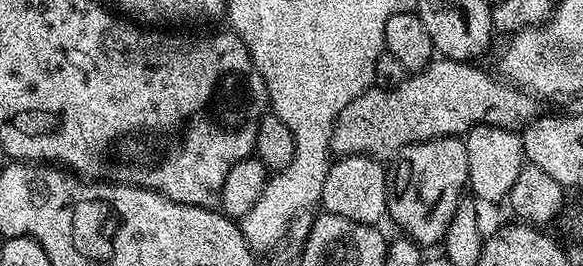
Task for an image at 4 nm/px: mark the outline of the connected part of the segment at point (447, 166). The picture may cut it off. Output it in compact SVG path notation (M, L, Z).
M462 136L434 137L432 141L422 141L419 145L405 147L394 158L393 164L395 164L395 170L393 168L390 170L387 183L387 217L395 220L395 225L399 228L398 232L404 237L411 238L416 245L438 246L447 236L449 223L453 223L453 215L465 193L469 175L466 140Z

